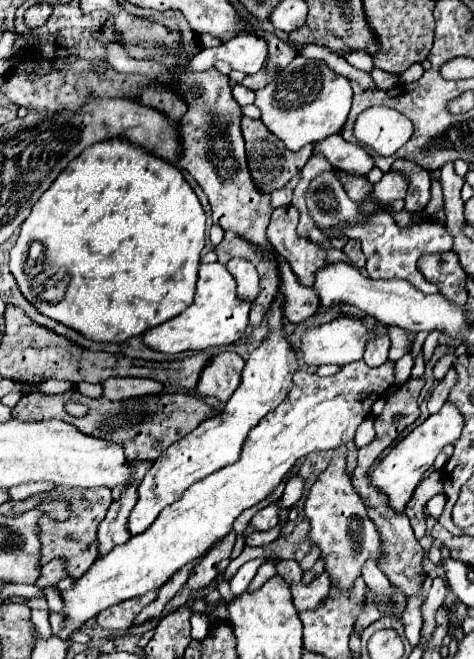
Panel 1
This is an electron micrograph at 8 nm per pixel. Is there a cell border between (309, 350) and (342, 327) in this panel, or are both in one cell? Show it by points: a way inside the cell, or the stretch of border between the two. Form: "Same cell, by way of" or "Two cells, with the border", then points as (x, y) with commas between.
Same cell, by way of (314, 342)

